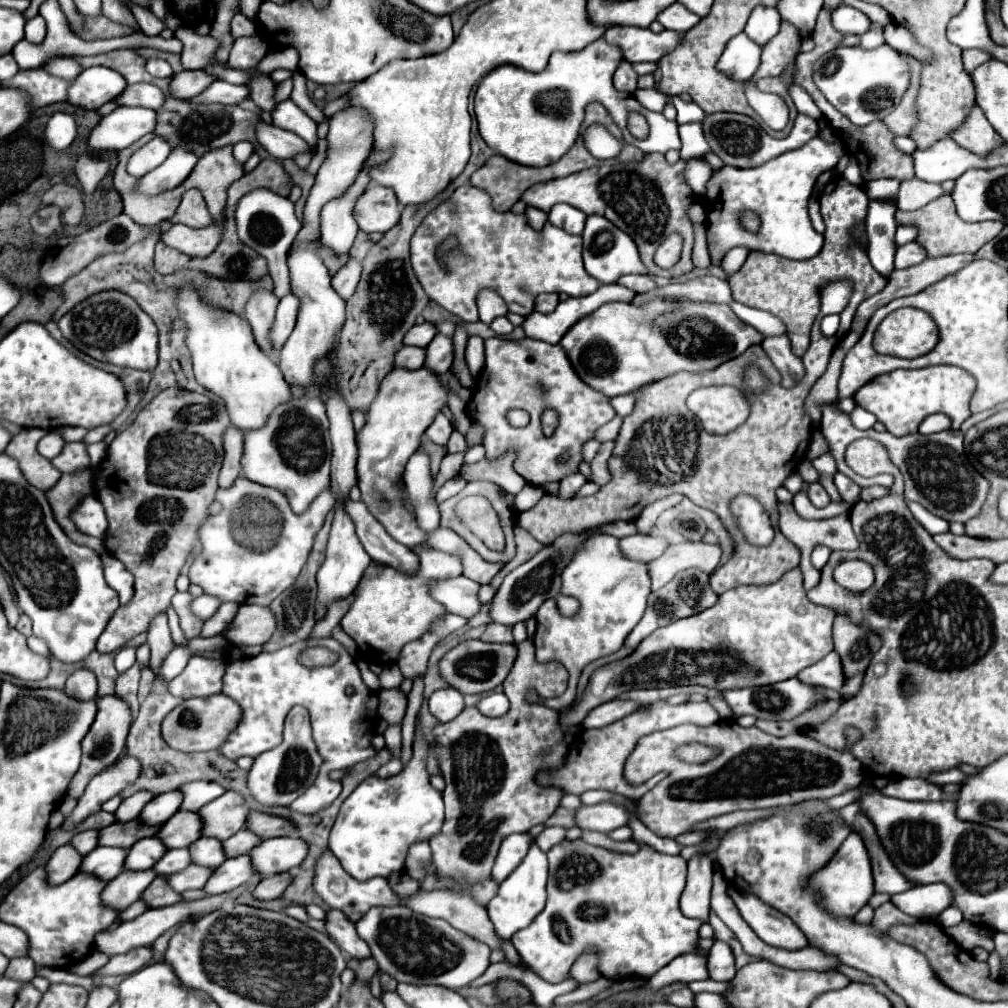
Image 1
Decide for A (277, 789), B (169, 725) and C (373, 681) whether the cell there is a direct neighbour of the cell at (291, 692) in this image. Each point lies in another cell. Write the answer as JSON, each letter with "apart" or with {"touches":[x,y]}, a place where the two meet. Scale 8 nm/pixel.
{"A":{"touches":[312,740]},"B":{"touches":[238,719]},"C":{"touches":[362,678]}}

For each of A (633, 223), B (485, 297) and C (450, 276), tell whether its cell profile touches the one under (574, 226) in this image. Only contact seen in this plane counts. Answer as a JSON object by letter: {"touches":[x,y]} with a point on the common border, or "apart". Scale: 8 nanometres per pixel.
{"A":{"touches":[569,205]},"B":"apart","C":{"touches":[562,229]}}

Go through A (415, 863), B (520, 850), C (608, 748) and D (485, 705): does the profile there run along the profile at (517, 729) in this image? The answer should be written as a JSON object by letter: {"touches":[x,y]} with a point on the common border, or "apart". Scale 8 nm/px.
{"A":{"touches":[431,854]},"B":{"touches":[500,845]},"C":{"touches":[553,770]},"D":{"touches":[496,716]}}

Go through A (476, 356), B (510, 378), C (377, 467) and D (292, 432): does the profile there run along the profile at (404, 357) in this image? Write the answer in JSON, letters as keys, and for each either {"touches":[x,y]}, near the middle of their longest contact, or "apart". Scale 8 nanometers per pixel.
{"A":"apart","B":"apart","C":{"touches":[408,369]},"D":"apart"}

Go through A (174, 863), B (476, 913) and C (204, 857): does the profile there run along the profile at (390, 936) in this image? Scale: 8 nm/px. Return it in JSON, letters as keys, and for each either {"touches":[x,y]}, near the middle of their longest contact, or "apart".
{"A":"apart","B":{"touches":[447,923]},"C":"apart"}

